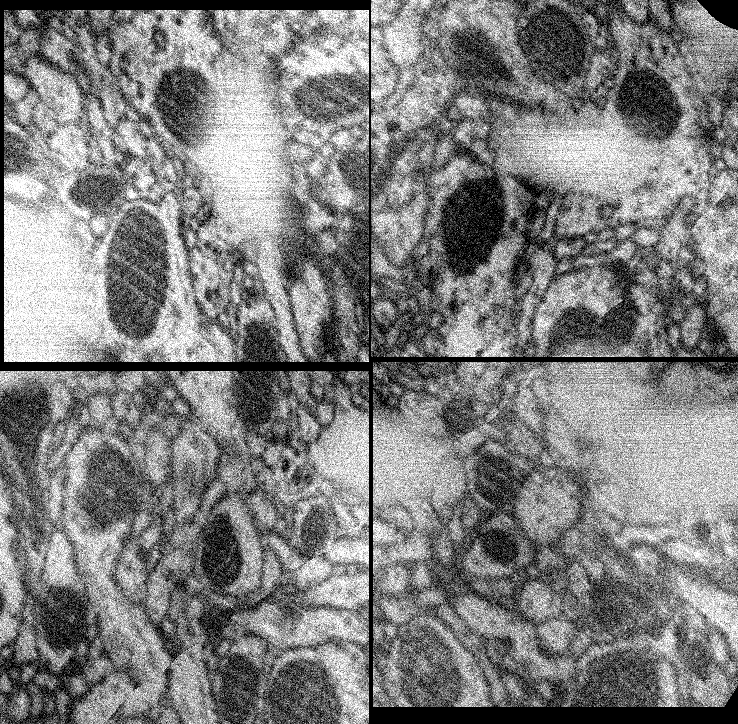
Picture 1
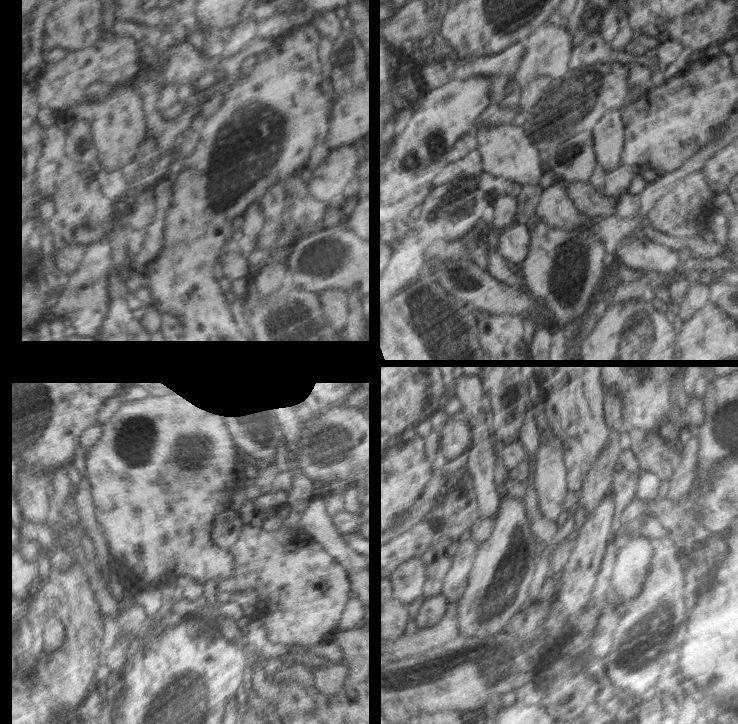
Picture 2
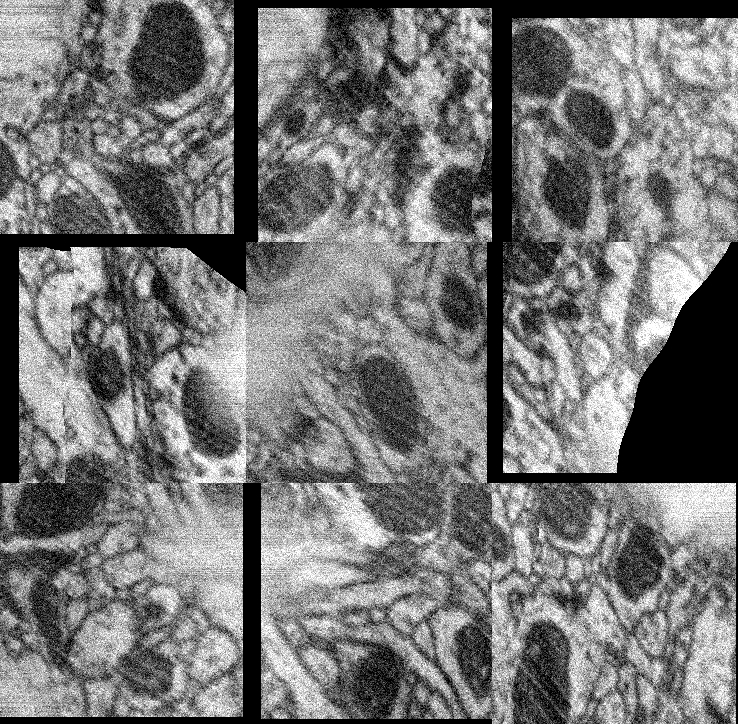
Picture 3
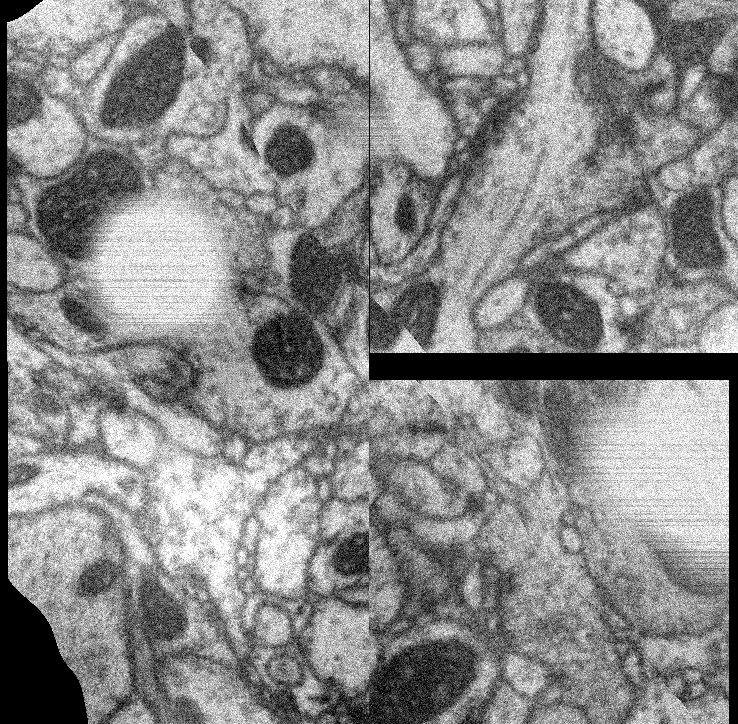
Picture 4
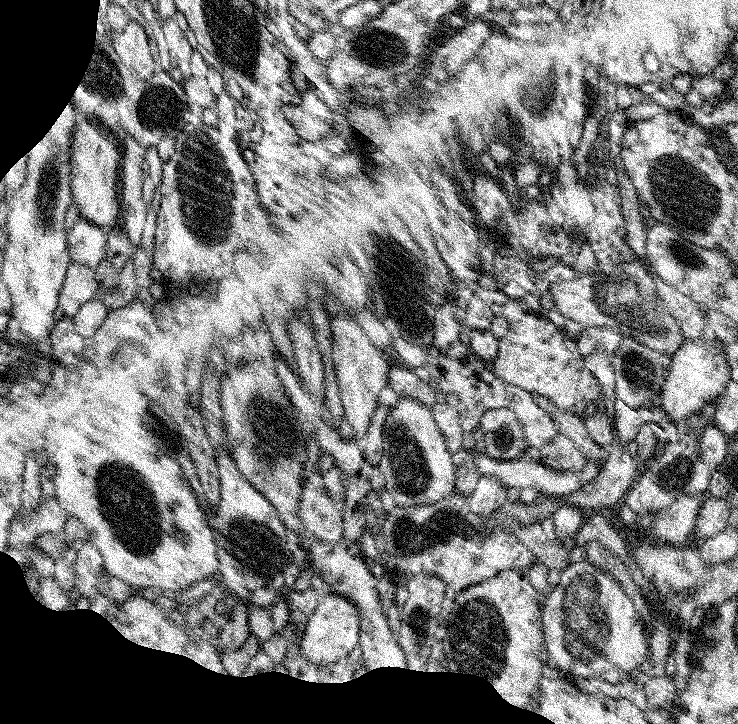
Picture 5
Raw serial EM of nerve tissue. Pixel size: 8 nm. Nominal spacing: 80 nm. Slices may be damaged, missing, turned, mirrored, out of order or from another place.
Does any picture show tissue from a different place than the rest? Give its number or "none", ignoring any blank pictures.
4

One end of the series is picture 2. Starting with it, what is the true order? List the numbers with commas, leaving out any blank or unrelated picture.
2, 5, 1, 3

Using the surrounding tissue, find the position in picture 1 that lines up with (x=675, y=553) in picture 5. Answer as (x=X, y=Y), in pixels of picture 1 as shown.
(x=516, y=621)

